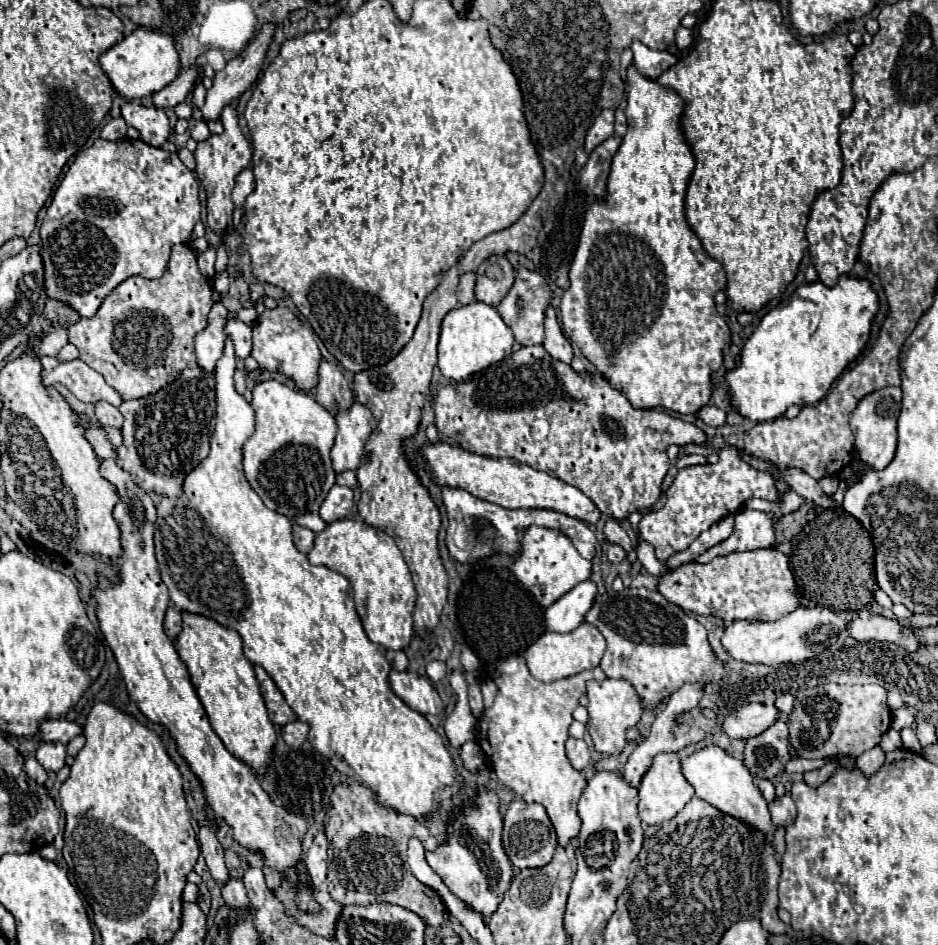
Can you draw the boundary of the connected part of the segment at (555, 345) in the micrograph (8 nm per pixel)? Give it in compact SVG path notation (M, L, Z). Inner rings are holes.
M552 306L546 310L546 340L544 340L544 348L552 358L556 358L560 362L566 362L566 364L572 362L572 356L574 356L572 346L566 340L566 336L562 334L560 324L556 320L556 312L554 312Z

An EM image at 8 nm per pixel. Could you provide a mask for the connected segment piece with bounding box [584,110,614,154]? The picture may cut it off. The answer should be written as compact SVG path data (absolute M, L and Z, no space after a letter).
M602 110L602 114L596 118L592 128L586 134L586 152L590 154L598 144L602 144L606 138L614 134L614 110Z

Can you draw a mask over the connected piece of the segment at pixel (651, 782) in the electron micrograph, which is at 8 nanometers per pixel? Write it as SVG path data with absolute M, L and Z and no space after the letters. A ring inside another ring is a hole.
M672 752L672 754L658 754L654 758L652 768L646 772L646 776L642 778L642 784L638 788L638 814L642 824L660 824L666 820L672 820L694 796L694 788L686 782L684 774L682 774L682 766L680 766L680 758Z

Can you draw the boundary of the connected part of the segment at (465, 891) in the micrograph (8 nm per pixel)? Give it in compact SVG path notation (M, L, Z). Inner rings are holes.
M484 790L478 792L474 802L466 808L454 814L454 820L448 824L448 842L438 846L434 852L426 852L426 860L430 864L430 868L442 876L444 884L458 896L462 898L468 906L472 906L476 912L484 914L484 916L492 916L494 910L498 908L504 892L510 886L512 880L512 862L508 860L504 848L502 848L502 816L498 812L498 796L492 790Z

